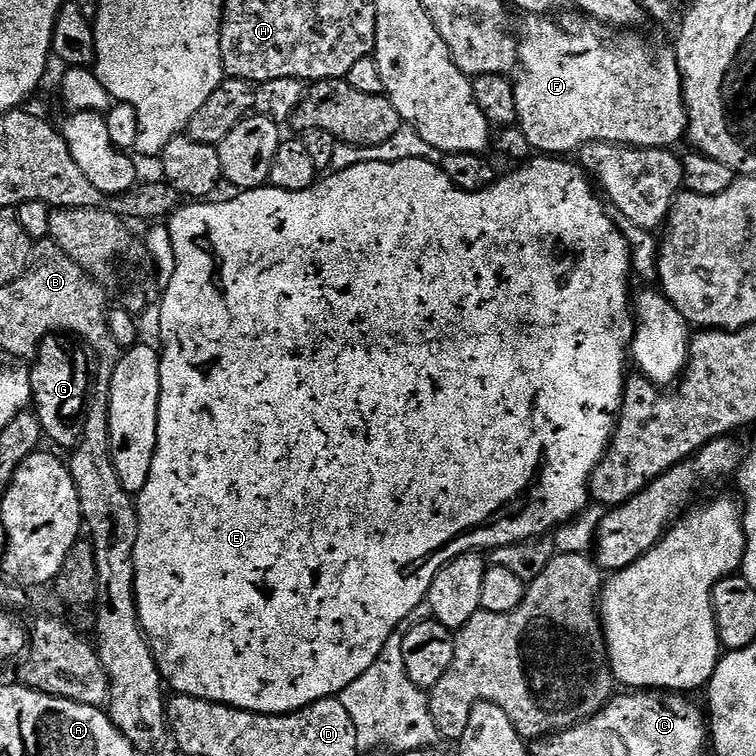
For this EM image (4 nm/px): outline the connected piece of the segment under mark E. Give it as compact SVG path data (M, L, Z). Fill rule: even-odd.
M428 158L366 162L355 164L341 172L333 171L328 174L332 176L325 180L324 177L317 179L306 190L291 192L271 186L250 188L237 191L233 200L220 200L217 204L188 202L171 214L166 225L168 236L172 239L172 256L176 259L176 269L168 280L168 289L160 304L160 340L164 343L164 348L160 352L158 434L156 453L150 474L146 478L146 486L142 486L134 500L139 526L133 566L136 579L136 617L140 619L144 635L148 637L163 683L173 693L202 698L215 704L228 704L231 708L241 708L247 712L265 712L268 716L283 716L285 712L297 712L307 704L339 697L346 686L377 667L376 659L383 654L384 643L391 638L392 631L419 604L423 605L427 601L428 591L438 570L445 568L458 556L472 554L475 548L493 550L543 537L557 526L580 516L588 507L592 472L608 451L612 435L616 432L620 407L624 404L624 367L630 364L628 351L632 347L632 335L636 333L636 321L630 292L628 296L628 279L632 276L632 252L628 249L628 240L620 233L619 226L608 217L609 209L598 195L585 169L579 163L571 164L568 160L571 159L529 159L513 167L516 169L509 176L501 175L481 192L464 192L455 188L443 167L439 163L431 164L431 159Z

